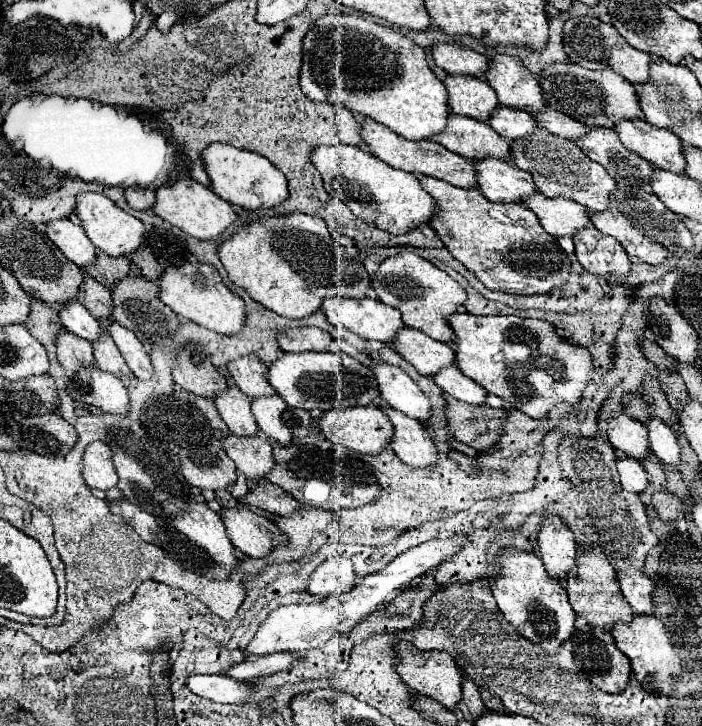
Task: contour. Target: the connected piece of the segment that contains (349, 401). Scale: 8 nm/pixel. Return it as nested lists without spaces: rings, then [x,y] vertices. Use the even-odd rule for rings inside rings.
[[[299,352],[285,354],[269,366],[267,380],[275,386],[277,394],[293,408],[321,410],[369,406],[379,396],[379,386],[373,370],[343,352]]]

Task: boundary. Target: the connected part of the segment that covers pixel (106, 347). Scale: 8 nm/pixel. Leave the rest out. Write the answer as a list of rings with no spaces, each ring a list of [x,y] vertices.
[[[101,322],[103,326],[103,338],[99,338],[99,342],[93,344],[93,350],[95,350],[95,360],[97,360],[97,366],[113,376],[117,376],[119,380],[127,382],[131,380],[131,370],[129,366],[123,362],[123,356],[119,354],[115,342],[107,336],[107,322]]]

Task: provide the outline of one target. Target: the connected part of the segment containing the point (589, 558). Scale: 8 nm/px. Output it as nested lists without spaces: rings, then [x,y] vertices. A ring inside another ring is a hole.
[[[579,548],[577,550],[577,572],[567,578],[569,602],[577,616],[585,618],[589,626],[611,632],[617,622],[631,622],[633,614],[625,602],[625,596],[619,590],[619,582],[613,566],[607,562],[601,548]]]

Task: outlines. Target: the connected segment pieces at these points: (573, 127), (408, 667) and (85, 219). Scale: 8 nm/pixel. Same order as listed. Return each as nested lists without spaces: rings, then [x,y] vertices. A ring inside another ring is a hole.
[[[547,106],[547,110],[541,110],[535,118],[539,118],[541,128],[545,128],[551,134],[557,134],[561,138],[573,140],[573,142],[587,136],[587,132],[589,132],[589,126],[585,126],[583,122],[577,122],[577,120],[553,110],[551,106]]]
[[[405,640],[397,642],[395,650],[399,652],[399,666],[397,666],[399,676],[403,678],[403,682],[409,688],[413,688],[417,694],[433,698],[435,702],[443,704],[445,708],[455,708],[461,702],[461,698],[463,698],[463,694],[461,694],[463,676],[461,676],[459,666],[453,662],[453,658],[449,654],[445,654],[443,650],[419,652],[415,646],[411,646]]]
[[[83,192],[77,198],[77,216],[81,220],[83,230],[87,232],[89,240],[103,250],[109,256],[129,256],[135,250],[139,250],[139,246],[145,240],[145,226],[141,220],[133,218],[131,214],[123,212],[121,208],[117,208],[109,198],[105,198],[103,194],[95,194],[95,192]]]

